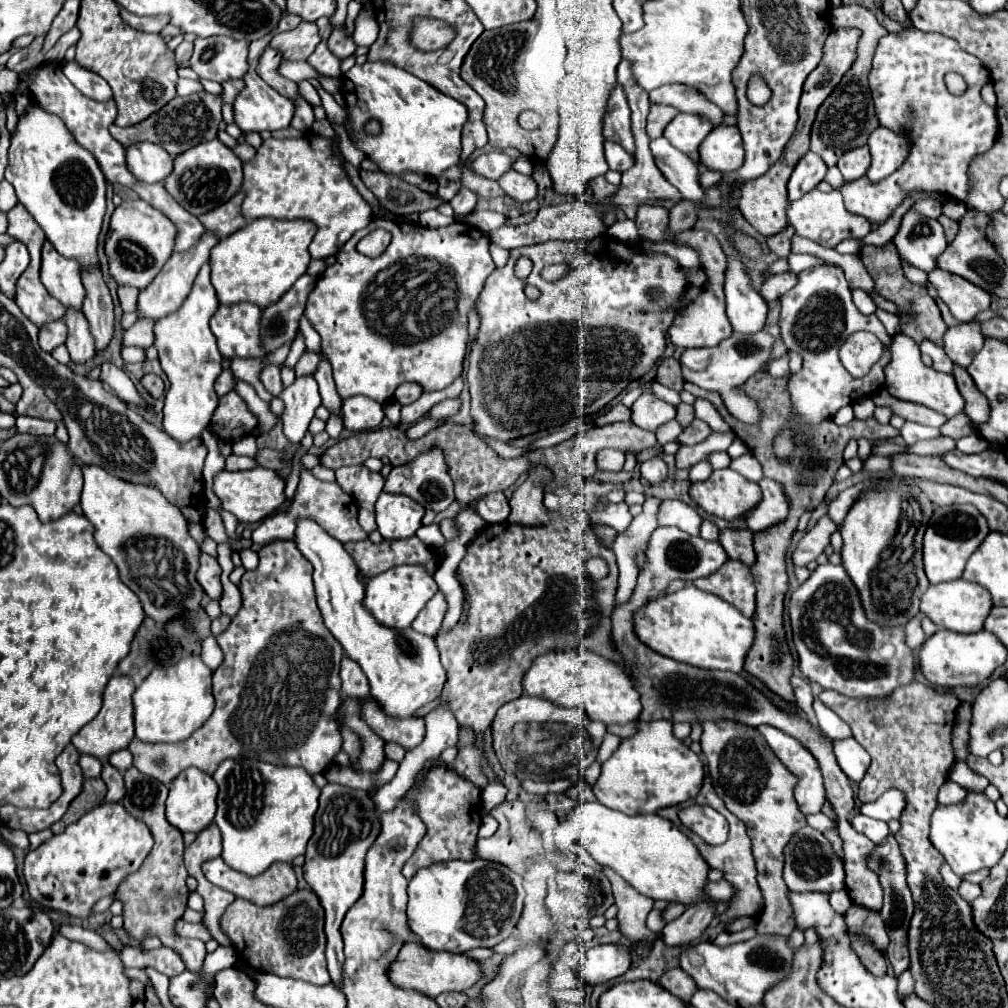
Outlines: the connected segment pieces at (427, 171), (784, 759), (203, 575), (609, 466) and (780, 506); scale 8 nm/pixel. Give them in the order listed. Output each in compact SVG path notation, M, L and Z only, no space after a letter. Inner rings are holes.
M366 62L342 76L342 94L346 100L352 144L362 150L382 174L420 174L438 180L448 168L460 164L460 138L468 118L466 106L436 92L428 82L390 62ZM370 120L380 122L380 134L368 134L364 130Z
M758 726L758 732L766 738L772 752L780 762L800 778L794 796L802 814L816 814L826 802L826 792L822 786L822 774L814 756L800 744L796 738L776 730L774 726Z
M202 554L200 556L200 568L198 568L198 582L204 588L204 592L208 594L210 600L218 600L222 596L222 584L220 584L220 566L216 562L216 558Z
M606 448L606 450L600 450L600 454L596 456L598 460L598 470L622 470L624 466L624 452L618 452L614 448Z
M762 478L760 488L762 488L762 502L760 502L760 506L756 506L758 510L748 514L748 518L746 518L746 524L752 532L762 532L772 526L778 526L788 516L790 502L788 502L788 496L784 494L782 484L770 480L770 478Z

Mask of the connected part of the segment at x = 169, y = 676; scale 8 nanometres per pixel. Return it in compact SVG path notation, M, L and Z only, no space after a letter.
M194 654L184 656L176 666L168 666L168 670L152 670L132 696L136 738L142 742L182 742L190 738L214 710L210 678L212 670Z

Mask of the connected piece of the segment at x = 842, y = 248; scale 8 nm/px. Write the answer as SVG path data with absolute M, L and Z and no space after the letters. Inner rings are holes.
M844 240L836 246L836 250L840 254L858 254L862 250L862 244L860 244L860 240Z

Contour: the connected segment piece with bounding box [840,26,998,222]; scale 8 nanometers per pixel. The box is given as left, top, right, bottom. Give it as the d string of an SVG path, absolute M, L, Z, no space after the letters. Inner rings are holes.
M908 26L902 32L882 36L868 78L874 110L880 126L896 130L908 138L908 158L884 182L866 182L866 186L864 178L846 182L840 192L848 210L870 222L886 222L912 192L936 192L966 202L972 190L968 166L976 156L994 146L998 132L996 110L986 106L980 98L986 78L988 72L980 60L964 52L956 40L946 38L944 34L930 34ZM946 72L958 72L964 76L968 90L962 96L948 92L944 84Z

